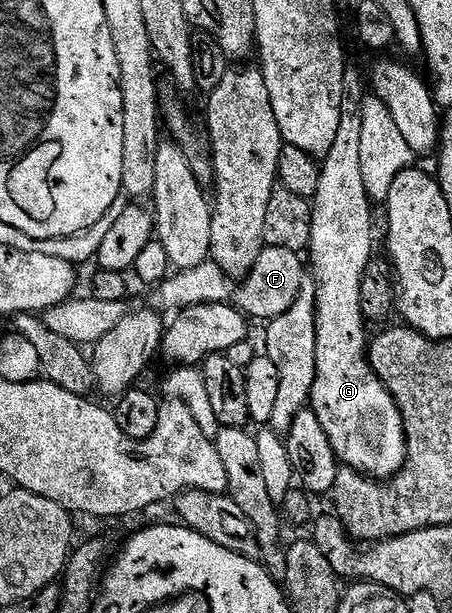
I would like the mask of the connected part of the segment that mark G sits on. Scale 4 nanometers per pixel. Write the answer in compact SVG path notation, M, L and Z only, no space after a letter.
M347 60L336 140L321 160L317 189L311 200L312 237L308 263L312 265L312 282L317 289L317 323L316 379L308 407L320 417L320 425L324 425L324 433L328 433L328 441L341 466L372 479L389 481L406 460L406 430L398 403L375 375L367 359L367 324L360 309L361 278L374 257L374 207L364 185L360 162L362 102L365 98L362 73L354 60Z

